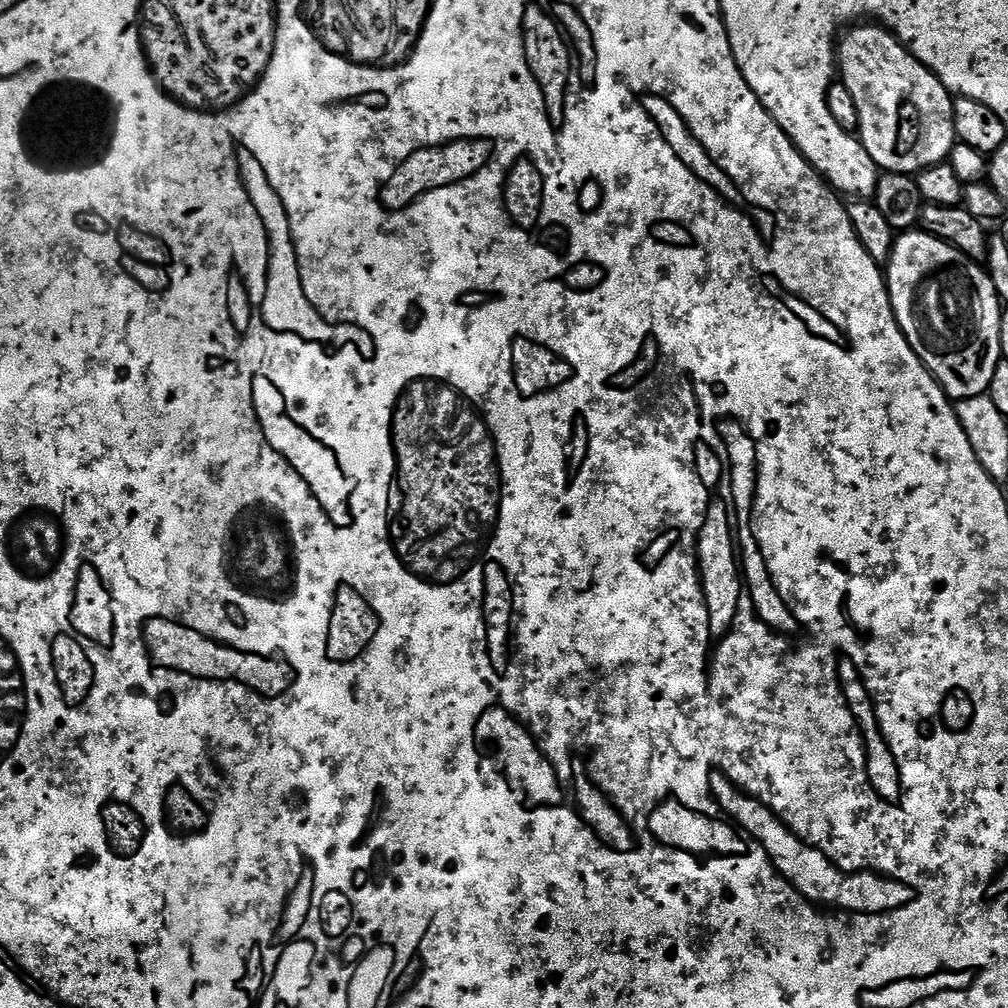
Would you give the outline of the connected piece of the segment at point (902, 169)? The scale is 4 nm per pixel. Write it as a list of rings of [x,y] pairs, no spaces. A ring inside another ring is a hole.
[[[860,22],[849,27],[838,40],[838,76],[850,90],[858,110],[858,139],[885,173],[919,174],[926,168],[947,161],[958,141],[954,130],[954,96],[934,73],[908,51],[893,32],[875,22]]]

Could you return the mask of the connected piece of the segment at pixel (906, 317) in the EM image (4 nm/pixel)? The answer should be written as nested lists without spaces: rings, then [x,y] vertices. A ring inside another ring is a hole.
[[[909,230],[901,231],[892,244],[892,255],[886,261],[886,279],[888,297],[898,326],[904,331],[918,358],[940,383],[949,400],[959,402],[985,395],[994,378],[994,370],[1002,359],[998,342],[1002,303],[987,271],[966,253],[937,236],[923,230]],[[912,296],[920,296],[913,312]]]

